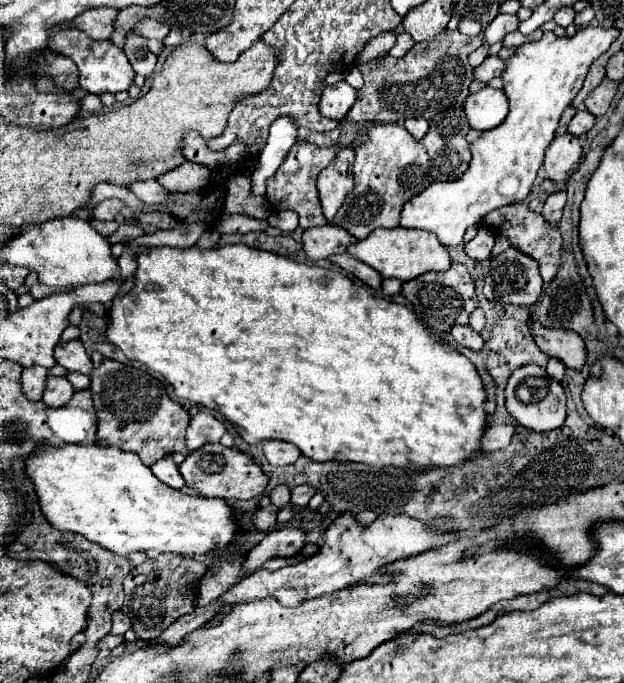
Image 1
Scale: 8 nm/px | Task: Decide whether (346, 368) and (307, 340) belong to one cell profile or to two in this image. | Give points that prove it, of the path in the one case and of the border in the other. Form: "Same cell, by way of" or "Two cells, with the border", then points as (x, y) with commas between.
Same cell, by way of (330, 351)

